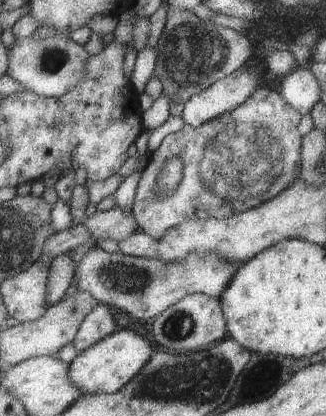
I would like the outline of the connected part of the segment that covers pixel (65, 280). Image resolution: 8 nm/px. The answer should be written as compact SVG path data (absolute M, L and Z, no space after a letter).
M68 252L55 256L50 263L48 277L48 304L53 305L61 300L64 293L73 285L74 261Z

